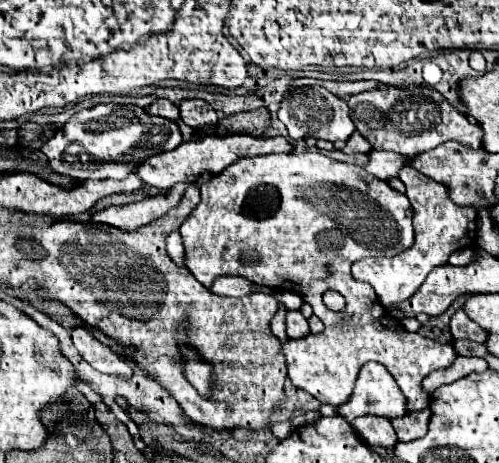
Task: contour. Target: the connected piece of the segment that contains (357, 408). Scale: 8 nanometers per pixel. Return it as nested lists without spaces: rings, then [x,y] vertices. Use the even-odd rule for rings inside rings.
[[[376,362],[364,364],[356,380],[354,394],[346,404],[338,408],[338,414],[348,422],[366,414],[376,414],[388,420],[404,416],[406,398],[398,388],[396,392],[384,392],[384,382],[388,386],[396,386],[394,378],[384,370],[382,364],[376,364]]]

